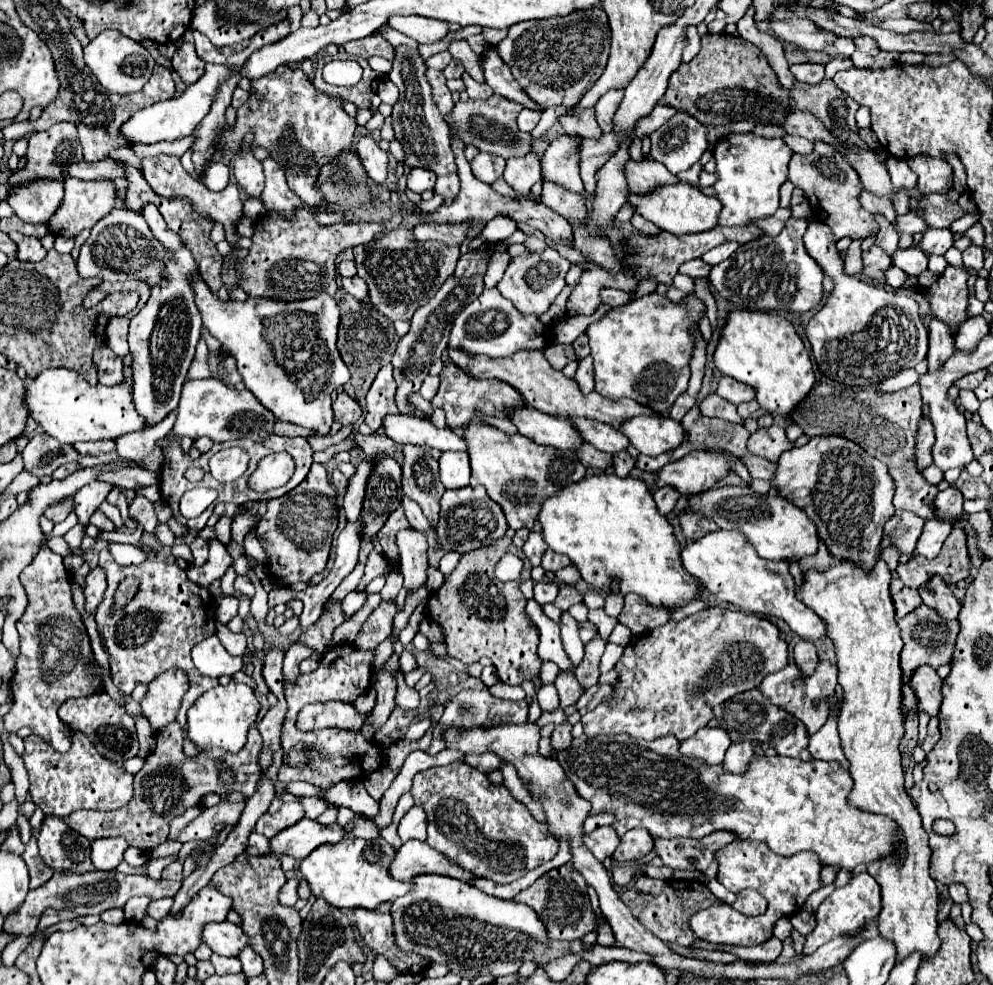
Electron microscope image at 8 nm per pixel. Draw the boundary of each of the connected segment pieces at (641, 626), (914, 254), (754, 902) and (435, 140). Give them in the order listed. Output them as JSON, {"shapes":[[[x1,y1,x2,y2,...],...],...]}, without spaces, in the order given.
{"shapes":[[[625,595,625,607,619,615,619,623,627,625,635,635,643,635,669,621,667,609,647,605,639,595]],[[911,245,907,249,899,247,893,253,893,265,903,269,907,275,921,275,927,269,927,259,917,245]],[[743,891,731,907,745,915,761,915,767,907,767,901,757,891]],[[397,47,395,49,395,59,393,59,393,69,389,73,389,79,399,87,401,95,399,101,393,105,393,129,395,135,405,151,405,157,401,161,403,167,425,167,433,171,437,177,455,173,455,155,451,149,451,129,447,127,441,111,437,109,433,97,431,97,431,87,425,77,425,61,421,59,417,49,407,49,407,47]]]}

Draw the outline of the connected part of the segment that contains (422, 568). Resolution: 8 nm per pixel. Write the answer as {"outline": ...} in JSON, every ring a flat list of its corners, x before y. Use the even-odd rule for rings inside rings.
{"outline":[[409,527,397,535,399,567,405,575,405,589,417,589,427,581,427,539,421,531]]}

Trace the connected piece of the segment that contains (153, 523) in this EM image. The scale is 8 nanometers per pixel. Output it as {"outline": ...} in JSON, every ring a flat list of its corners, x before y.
{"outline":[[135,495,135,499,129,505,129,517,135,519,145,531,155,531,159,525,155,513,153,513,153,503,145,499,143,495]]}

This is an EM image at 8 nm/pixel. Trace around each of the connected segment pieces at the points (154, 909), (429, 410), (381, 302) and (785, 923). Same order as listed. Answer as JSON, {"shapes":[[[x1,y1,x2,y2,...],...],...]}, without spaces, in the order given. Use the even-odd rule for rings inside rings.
{"shapes":[[[171,897,151,901,149,907,147,907,147,913,149,913,155,921,159,921,159,919,163,919,163,917,171,911,171,905,173,905,173,899,171,899]],[[419,392,413,393,409,397,409,401,411,405,416,409,421,409,425,411,426,417,425,419,430,420,431,415,433,413,433,408,429,401,425,400]],[[409,229,383,233,383,237,377,241,357,245,353,253,357,263,357,275,369,285,369,299,373,307,391,321,409,321,411,315,419,307,423,307,423,303,427,303,431,295,435,295,445,279,453,275,459,259,459,247,445,247,443,243,435,241,419,243]],[[787,917,780,918,775,923,773,929,773,936,783,941,790,936,792,929,793,926,791,925,790,920,788,920]]]}

